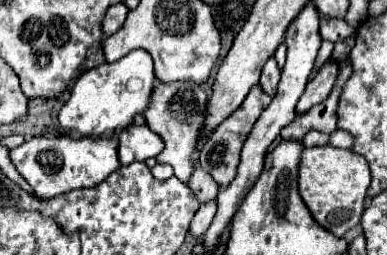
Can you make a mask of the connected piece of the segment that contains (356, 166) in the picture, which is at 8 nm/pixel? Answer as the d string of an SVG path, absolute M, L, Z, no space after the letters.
M330 144L306 148L300 162L300 196L308 206L312 218L330 230L334 236L342 238L350 228L354 228L364 212L364 200L370 186L370 168L366 160L352 150L334 148Z

